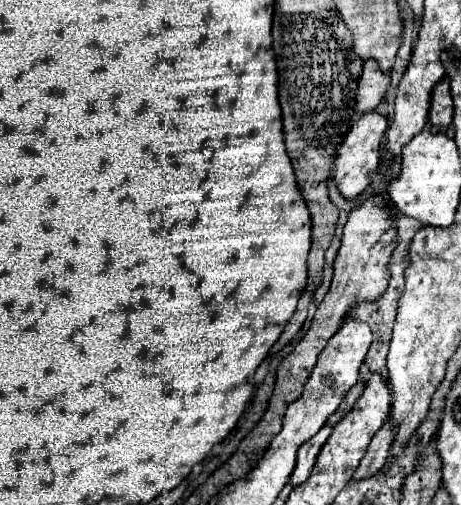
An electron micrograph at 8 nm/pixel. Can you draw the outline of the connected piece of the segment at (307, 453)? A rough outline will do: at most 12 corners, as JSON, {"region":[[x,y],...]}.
{"region":[[324,425],[298,449],[292,485],[308,479],[316,455],[332,433]]}

